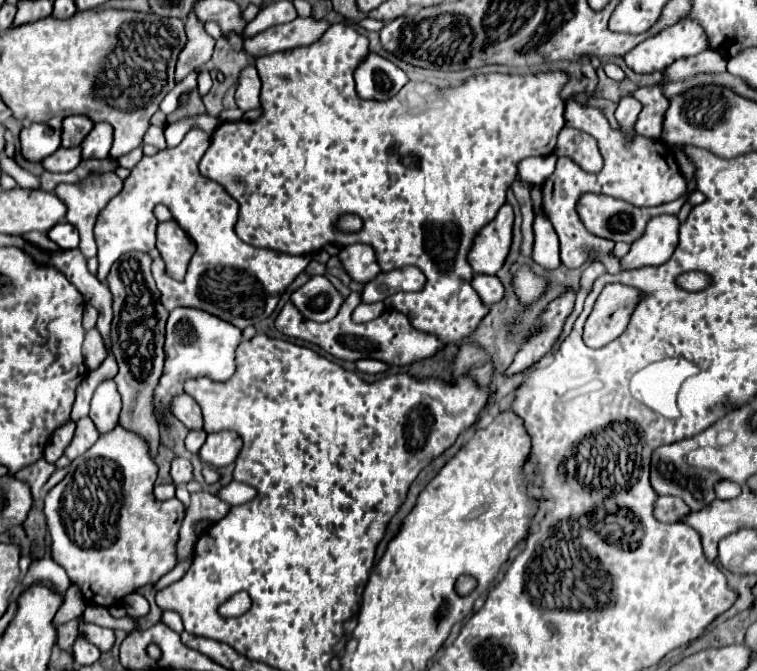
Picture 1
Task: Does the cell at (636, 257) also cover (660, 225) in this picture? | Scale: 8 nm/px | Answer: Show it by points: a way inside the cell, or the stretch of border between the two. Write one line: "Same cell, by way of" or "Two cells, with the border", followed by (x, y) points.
Same cell, by way of (647, 240)

